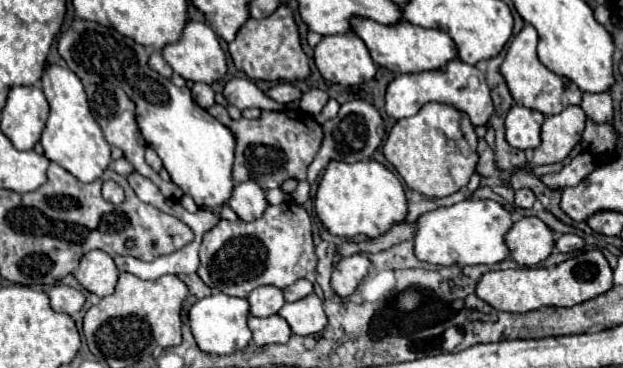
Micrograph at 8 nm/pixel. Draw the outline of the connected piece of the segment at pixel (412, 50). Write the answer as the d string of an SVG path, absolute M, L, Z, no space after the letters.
M351 17L351 31L359 39L363 39L363 43L369 49L373 61L377 65L381 65L381 67L387 67L395 75L441 69L449 61L457 59L453 39L441 29L427 29L427 27L413 25L409 21L397 21L397 23L391 23L391 25L381 25L377 21L373 21L373 19Z

